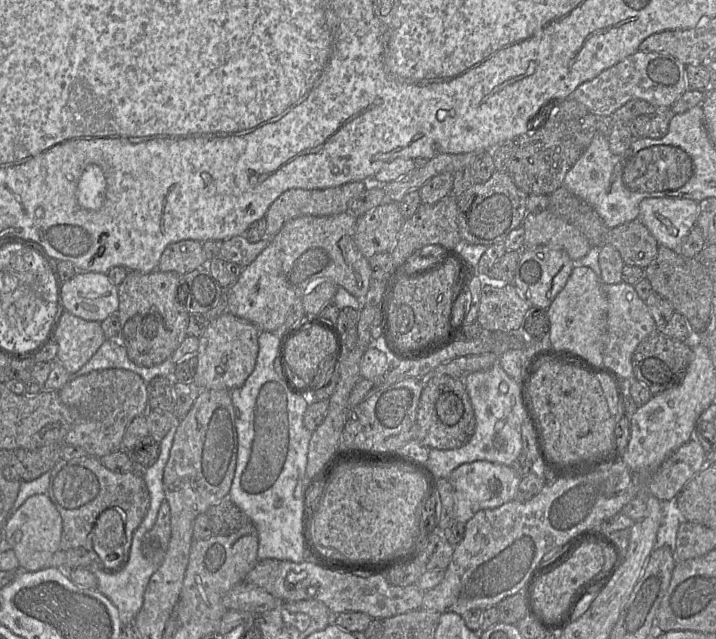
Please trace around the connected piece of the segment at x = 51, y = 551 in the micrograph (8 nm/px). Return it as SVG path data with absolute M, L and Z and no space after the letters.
M35 494L25 500L7 519L3 538L14 551L19 568L35 572L50 567L54 554L61 549L62 518L47 494Z

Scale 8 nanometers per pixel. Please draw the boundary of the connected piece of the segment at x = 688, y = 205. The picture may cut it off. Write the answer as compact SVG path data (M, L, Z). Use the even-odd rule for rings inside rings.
M658 197L640 203L639 219L664 245L679 253L684 238L696 225L699 203L692 199Z

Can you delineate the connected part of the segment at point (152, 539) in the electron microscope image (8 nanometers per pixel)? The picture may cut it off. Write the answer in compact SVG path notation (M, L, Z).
M164 500L159 507L154 526L144 535L141 550L145 558L160 565L163 562L171 535L169 503Z

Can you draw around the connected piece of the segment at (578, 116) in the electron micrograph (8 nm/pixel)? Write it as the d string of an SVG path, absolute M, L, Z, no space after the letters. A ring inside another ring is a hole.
M573 98L553 100L528 123L528 131L513 140L508 173L516 186L528 195L551 195L563 186L571 167L597 133L597 117Z

